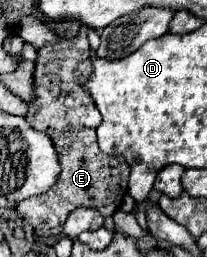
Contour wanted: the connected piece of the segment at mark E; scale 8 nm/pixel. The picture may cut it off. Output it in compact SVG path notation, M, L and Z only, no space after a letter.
M82 25L77 38L61 38L57 44L49 44L37 50L35 100L29 104L27 122L35 130L47 132L51 136L59 154L61 176L51 190L39 196L31 196L17 206L19 216L27 220L35 230L53 230L65 224L67 216L79 206L95 208L103 216L111 216L121 208L127 194L131 168L123 156L107 156L99 150L95 130L101 124L101 114L95 108L89 92L83 88L87 70L93 68L93 52L87 35L90 29Z

